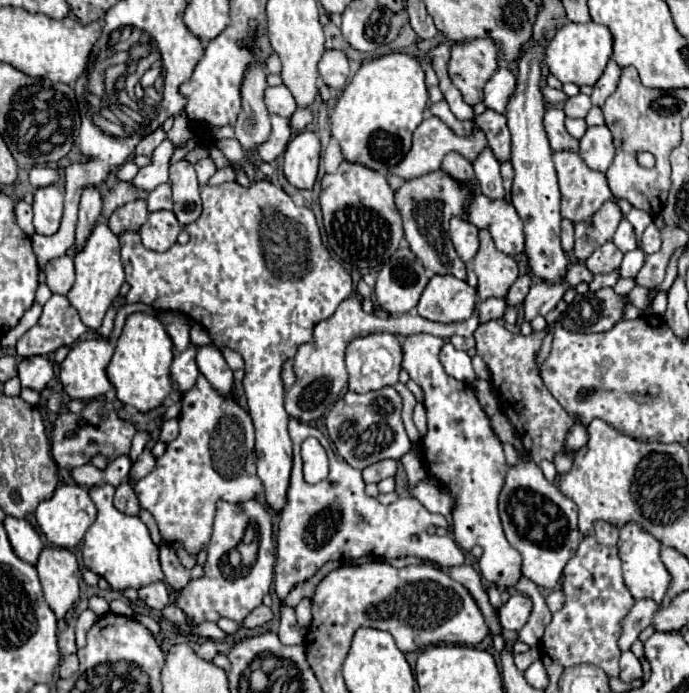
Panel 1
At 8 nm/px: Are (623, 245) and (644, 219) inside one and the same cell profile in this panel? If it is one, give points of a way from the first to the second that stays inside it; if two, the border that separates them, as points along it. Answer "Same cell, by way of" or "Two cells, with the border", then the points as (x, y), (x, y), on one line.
Two cells, with the border (625, 218), (628, 219), (628, 221), (630, 221), (630, 223), (634, 226), (637, 235), (637, 240), (639, 240)

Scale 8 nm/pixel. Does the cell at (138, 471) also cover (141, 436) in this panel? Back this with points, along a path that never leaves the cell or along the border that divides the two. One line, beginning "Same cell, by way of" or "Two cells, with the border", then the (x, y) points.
Two cells, with the border (131, 464), (134, 464), (138, 460), (138, 457), (143, 453), (144, 449), (147, 446)

